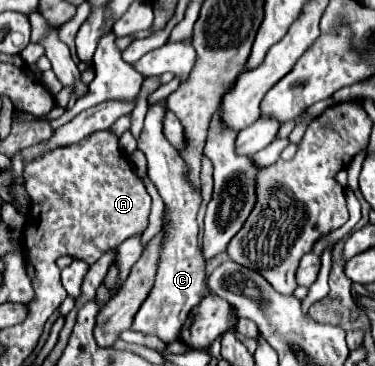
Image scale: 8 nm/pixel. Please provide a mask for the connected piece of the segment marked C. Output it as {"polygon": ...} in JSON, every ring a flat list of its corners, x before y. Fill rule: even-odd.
{"polygon":[[165,100,151,104,145,116,143,132,137,140,137,148,147,158,149,180,155,184,165,204,165,228,163,228,155,282,149,296,141,304,139,312,135,314,131,330,153,334,165,344,171,344,179,338,181,328,189,320,191,310,201,302,203,294,207,292,207,284,205,284,205,258,199,250,199,242,197,242,199,228,195,222,195,216,201,204,201,192,187,178,189,174,187,162,181,158,181,154,169,144,169,140,163,134,165,114,167,114]]}

